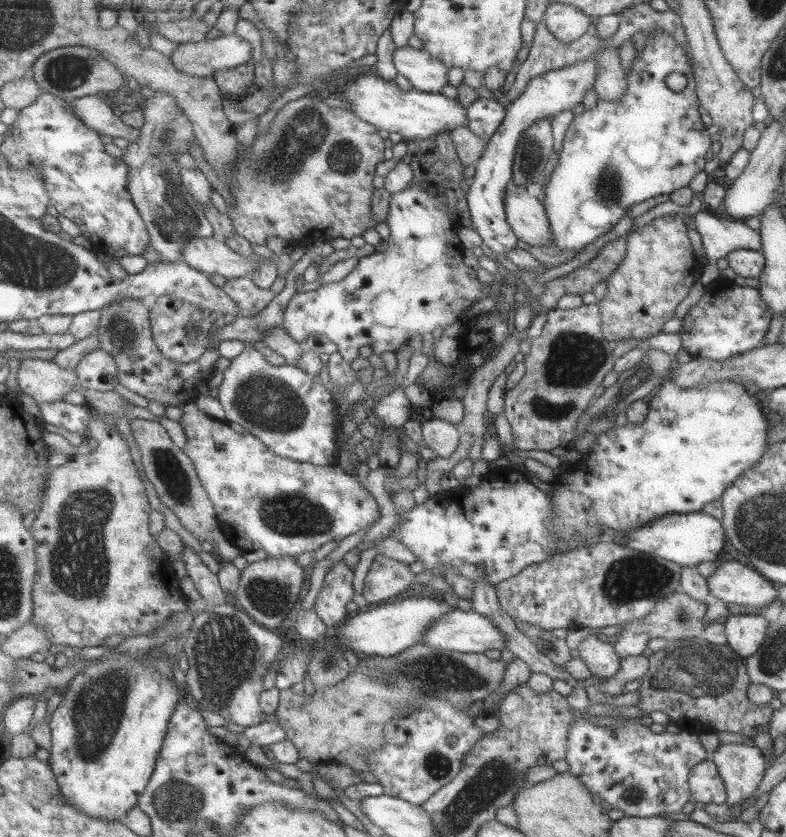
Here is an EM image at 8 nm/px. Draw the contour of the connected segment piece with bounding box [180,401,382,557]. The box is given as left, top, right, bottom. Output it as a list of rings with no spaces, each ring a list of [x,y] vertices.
[[[194,401],[181,406],[180,409],[183,411],[181,425],[183,425],[185,435],[187,435],[187,446],[185,446],[184,451],[192,458],[198,470],[198,475],[202,483],[206,486],[207,492],[210,494],[211,501],[213,501],[218,513],[217,518],[220,520],[221,529],[228,536],[228,539],[239,548],[245,551],[264,550],[271,556],[293,555],[297,557],[299,554],[303,554],[303,552],[315,551],[317,548],[321,548],[323,544],[331,542],[331,540],[340,541],[343,540],[343,538],[347,538],[347,536],[351,536],[351,534],[357,534],[357,532],[361,532],[363,528],[367,528],[367,526],[371,526],[374,522],[377,522],[382,516],[379,504],[373,497],[373,494],[371,494],[367,485],[360,482],[356,476],[347,474],[338,464],[333,466],[319,466],[279,456],[253,434],[248,432],[237,434],[237,432],[229,426],[227,421],[221,419],[215,420],[211,418],[211,416],[207,416]]]

